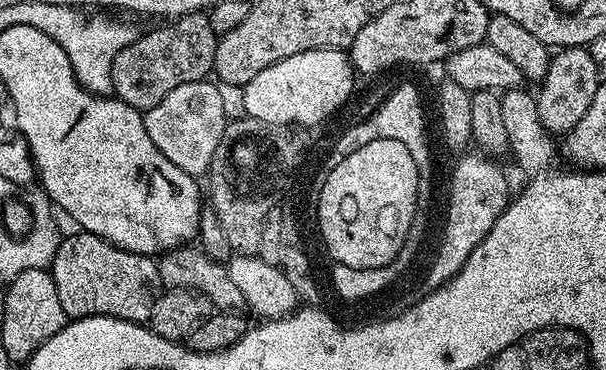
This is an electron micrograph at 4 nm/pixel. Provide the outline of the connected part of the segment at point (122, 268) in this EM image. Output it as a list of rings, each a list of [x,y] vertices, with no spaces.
[[[74,233],[78,234],[70,234],[67,238],[65,235],[59,241],[54,261],[48,267],[51,276],[54,277],[56,292],[60,296],[60,304],[64,307],[66,315],[75,319],[85,318],[88,314],[111,314],[113,318],[120,320],[149,323],[154,302],[163,289],[157,261],[151,255],[128,252],[124,248],[114,246],[95,234]]]

